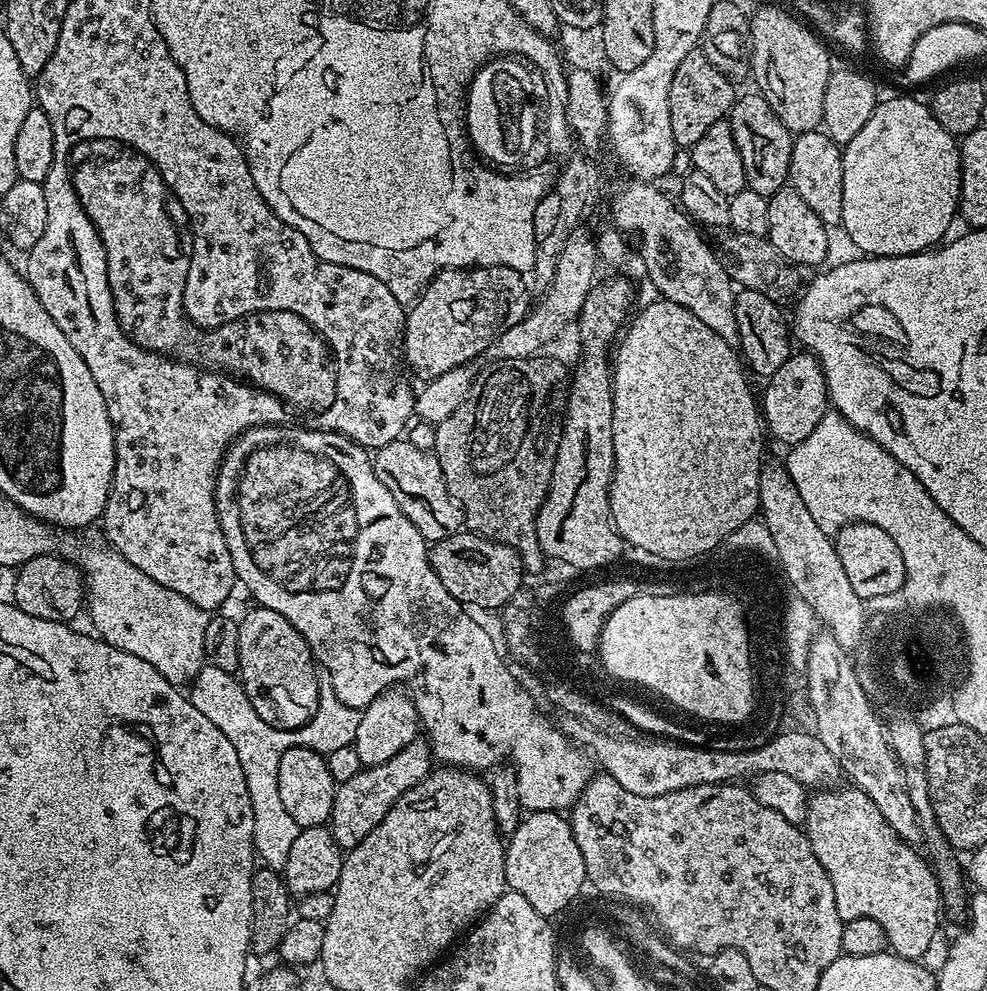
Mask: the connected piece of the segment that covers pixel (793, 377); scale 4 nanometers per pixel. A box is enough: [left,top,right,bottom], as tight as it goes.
[762,350,828,446]

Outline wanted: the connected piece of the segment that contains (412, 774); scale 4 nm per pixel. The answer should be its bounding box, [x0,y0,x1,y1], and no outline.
[330,738,434,850]

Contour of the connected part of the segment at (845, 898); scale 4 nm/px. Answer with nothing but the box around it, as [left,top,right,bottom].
[806,786,942,961]

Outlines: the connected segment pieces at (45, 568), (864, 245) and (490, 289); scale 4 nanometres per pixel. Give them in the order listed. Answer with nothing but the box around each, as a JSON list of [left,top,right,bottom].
[[14,554,86,624],[840,96,960,256],[403,266,530,378]]

